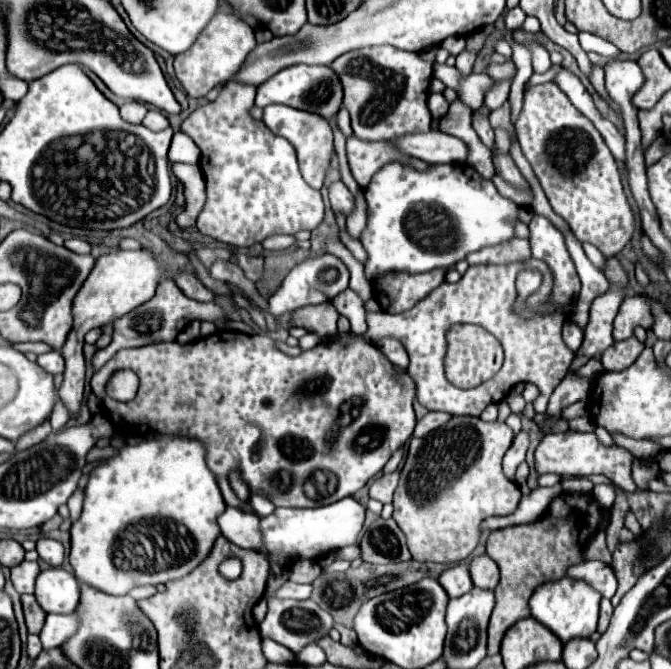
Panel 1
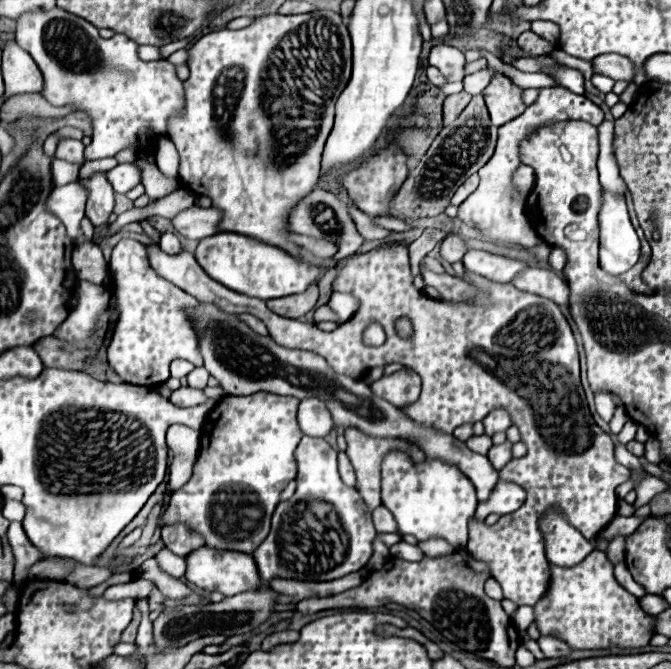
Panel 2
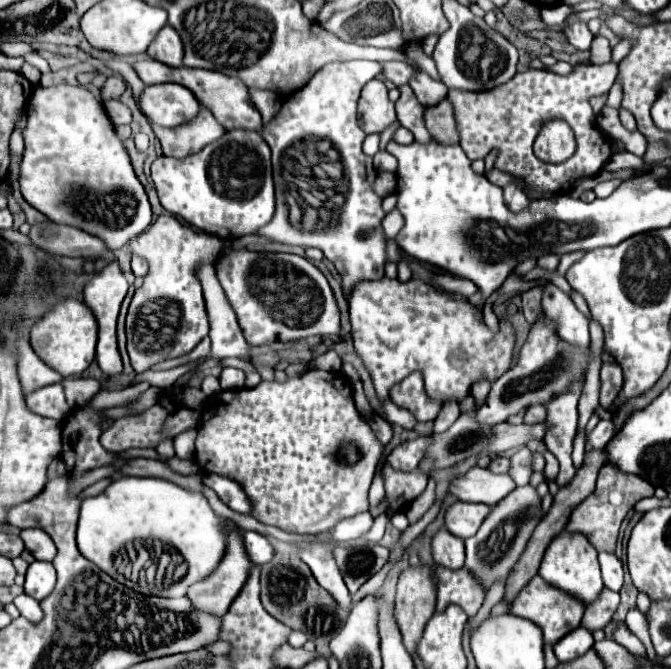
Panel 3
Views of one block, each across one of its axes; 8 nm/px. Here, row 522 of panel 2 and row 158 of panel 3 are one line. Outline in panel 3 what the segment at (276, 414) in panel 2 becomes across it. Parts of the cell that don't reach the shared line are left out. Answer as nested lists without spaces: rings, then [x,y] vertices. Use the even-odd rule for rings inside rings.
[[[230,130],[220,140],[204,150],[186,156],[184,160],[160,156],[152,164],[152,182],[160,204],[174,216],[184,218],[190,226],[216,234],[218,238],[240,238],[266,226],[274,216],[274,182],[270,168],[270,148],[254,130]]]

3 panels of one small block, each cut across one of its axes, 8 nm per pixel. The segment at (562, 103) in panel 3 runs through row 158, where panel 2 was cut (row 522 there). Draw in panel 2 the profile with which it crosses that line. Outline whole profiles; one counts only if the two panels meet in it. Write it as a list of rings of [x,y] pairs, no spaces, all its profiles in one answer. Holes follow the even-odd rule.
[[[148,244],[148,260],[150,266],[166,280],[170,280],[174,286],[182,288],[186,294],[198,298],[200,302],[216,304],[222,312],[228,314],[252,314],[260,318],[270,336],[286,348],[300,348],[320,354],[330,368],[336,374],[350,376],[354,380],[360,380],[364,374],[368,374],[372,368],[384,366],[384,364],[402,364],[412,370],[416,370],[422,376],[422,394],[420,398],[400,408],[410,420],[434,428],[438,432],[452,434],[454,428],[466,422],[478,422],[478,418],[484,418],[488,412],[496,408],[508,410],[512,416],[514,426],[520,428],[522,442],[528,446],[528,454],[522,458],[512,458],[510,464],[506,464],[502,470],[498,470],[500,478],[506,482],[514,482],[522,486],[528,494],[524,506],[516,510],[514,514],[502,516],[496,524],[486,526],[484,522],[470,520],[470,538],[466,550],[488,564],[492,578],[498,580],[502,586],[504,598],[512,600],[516,606],[534,606],[538,604],[548,586],[550,586],[550,562],[544,554],[544,540],[542,532],[538,530],[540,516],[554,506],[562,506],[562,514],[566,520],[582,532],[586,540],[592,540],[616,514],[616,486],[630,480],[630,470],[624,468],[614,460],[614,442],[610,434],[602,432],[600,426],[592,420],[592,414],[588,410],[588,402],[580,384],[580,364],[578,364],[578,348],[576,340],[572,336],[572,330],[560,312],[560,308],[546,298],[522,292],[514,288],[512,284],[494,284],[490,280],[482,280],[482,276],[470,274],[470,284],[476,286],[482,294],[474,300],[462,302],[462,304],[444,304],[438,300],[430,300],[428,296],[420,294],[412,286],[412,272],[410,272],[410,260],[408,260],[408,248],[406,246],[392,246],[384,250],[370,250],[366,254],[358,256],[346,256],[338,262],[338,272],[332,284],[334,292],[352,294],[358,298],[360,306],[354,312],[354,316],[338,326],[334,332],[322,332],[316,325],[302,323],[295,319],[284,318],[270,312],[264,304],[264,300],[250,300],[248,296],[238,296],[236,292],[230,292],[228,288],[222,288],[222,284],[210,280],[206,272],[198,266],[194,256],[190,252],[180,254],[164,254],[154,244]],[[400,316],[408,316],[414,324],[414,338],[404,340],[398,338],[394,330],[394,322]],[[368,322],[378,322],[386,330],[386,342],[380,348],[366,348],[362,344],[362,334]]]

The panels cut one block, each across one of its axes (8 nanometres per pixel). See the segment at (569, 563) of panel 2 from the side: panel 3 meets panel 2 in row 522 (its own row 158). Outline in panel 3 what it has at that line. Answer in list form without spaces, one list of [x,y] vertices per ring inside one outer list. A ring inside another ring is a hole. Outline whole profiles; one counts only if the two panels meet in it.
[[[560,118],[546,122],[534,142],[534,154],[546,163],[564,162],[574,154],[574,150],[574,132],[568,122]]]

